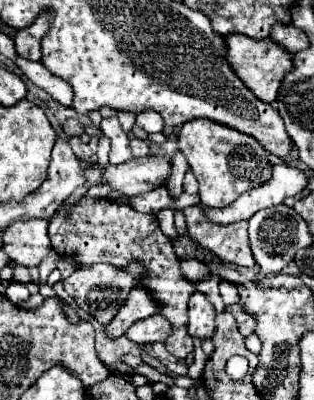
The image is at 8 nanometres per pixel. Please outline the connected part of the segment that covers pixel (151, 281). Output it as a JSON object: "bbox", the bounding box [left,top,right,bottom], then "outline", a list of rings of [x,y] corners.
{"bbox":[48,198,196,360],"outline":[[[82,198],[76,208],[72,208],[72,214],[76,210],[76,224],[48,224],[48,236],[52,242],[52,248],[60,256],[72,256],[78,266],[90,266],[96,262],[106,262],[118,268],[126,268],[128,262],[142,262],[146,274],[142,276],[146,280],[146,290],[150,290],[150,296],[162,304],[162,316],[172,324],[172,334],[166,338],[164,346],[170,354],[184,360],[188,352],[194,350],[192,338],[186,330],[186,310],[188,310],[188,298],[196,292],[196,288],[182,278],[180,262],[172,250],[170,238],[160,232],[158,218],[154,214],[140,214],[130,204],[118,204],[108,198],[92,200]]]}

